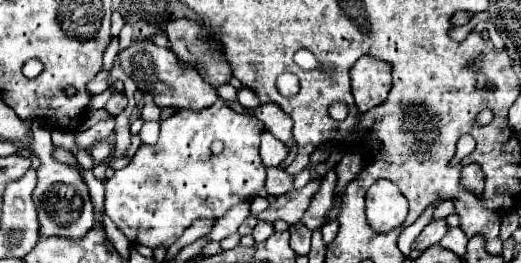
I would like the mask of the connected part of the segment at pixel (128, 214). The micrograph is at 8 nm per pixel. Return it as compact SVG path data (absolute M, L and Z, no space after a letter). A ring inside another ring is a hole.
M216 101L212 107L208 109L202 109L202 111L188 111L188 109L182 109L182 111L176 111L166 121L160 123L160 141L156 145L140 145L140 149L136 151L136 155L132 157L132 161L124 167L124 169L118 169L112 179L104 181L106 185L106 215L118 225L118 229L128 237L130 243L140 243L140 245L146 245L146 247L158 247L158 245L164 245L164 247L170 247L182 233L186 227L192 225L192 221L196 219L220 219L230 207L234 207L236 203L242 203L242 201L248 201L258 189L264 187L264 181L266 181L266 167L260 159L260 133L264 131L264 123L258 121L256 117L252 115L242 115L242 113L236 113L234 109L228 107L226 101ZM214 141L222 141L224 143L224 149L220 153L212 153L210 145Z

